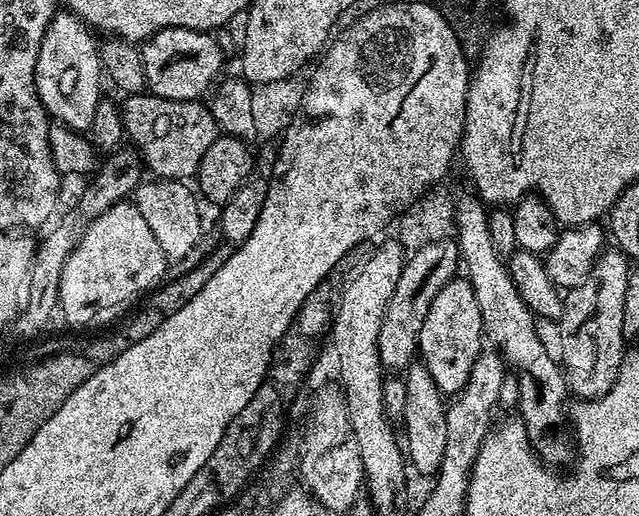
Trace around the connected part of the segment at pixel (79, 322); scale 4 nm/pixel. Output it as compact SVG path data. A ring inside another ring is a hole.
M121 200L105 210L102 216L91 219L59 279L59 311L72 327L78 328L74 330L82 332L109 327L125 317L139 303L140 294L163 283L168 266L165 251L135 203Z

